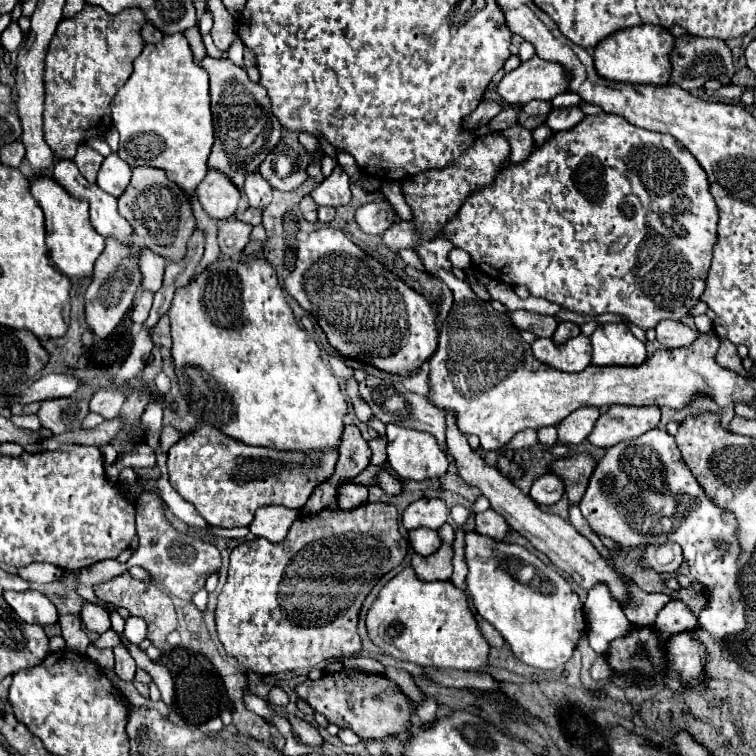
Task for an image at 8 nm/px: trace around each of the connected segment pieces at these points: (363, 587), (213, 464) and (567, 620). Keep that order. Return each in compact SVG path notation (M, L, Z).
M362 504L356 510L350 512L342 512L342 510L322 510L320 514L302 514L294 520L286 540L272 544L264 538L254 538L252 542L242 542L236 548L232 548L230 554L230 570L228 570L228 580L224 584L224 590L218 596L218 604L216 604L216 632L218 638L226 650L226 654L230 654L236 662L240 662L246 670L254 672L254 674L280 674L286 670L296 670L296 668L312 668L328 658L336 658L342 654L352 654L358 652L362 648L362 644L358 642L358 632L356 632L356 624L358 624L358 612L360 606L364 602L364 598L370 594L370 590L374 588L374 584L392 568L396 568L404 556L406 556L406 540L402 538L400 530L398 530L398 512L394 506L388 504Z
M196 426L168 450L168 480L172 488L206 518L210 526L250 526L254 512L264 504L302 508L316 486L326 482L336 468L338 450L270 450L246 446L212 426Z
M474 530L466 532L464 562L468 566L466 590L472 596L476 614L480 614L486 622L490 622L502 634L502 638L512 648L518 660L522 660L528 666L540 668L540 670L554 670L572 656L576 642L586 632L586 620L584 620L578 594L570 588L570 584L554 568L540 562L524 546L494 540Z

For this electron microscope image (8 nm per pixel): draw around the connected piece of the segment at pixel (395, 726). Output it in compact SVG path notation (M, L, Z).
M342 670L336 674L324 674L320 680L306 680L296 686L300 700L310 704L314 712L324 714L330 724L348 728L362 740L388 738L406 732L410 726L410 702L398 690L398 686L376 674L362 674L358 670Z

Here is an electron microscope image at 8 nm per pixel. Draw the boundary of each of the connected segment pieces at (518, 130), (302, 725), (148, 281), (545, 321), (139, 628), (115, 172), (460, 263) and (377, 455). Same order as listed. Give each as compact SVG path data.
M516 124L516 126L506 128L502 134L508 138L508 142L510 142L510 146L512 146L510 162L516 162L516 164L520 162L520 164L522 164L522 162L532 154L532 150L534 150L532 132Z
M290 716L290 724L292 724L292 732L298 736L300 742L308 744L308 746L322 746L324 738L320 736L318 728L312 724L312 722L306 722L306 720L300 720L296 716Z
M142 248L142 256L140 256L140 270L142 270L142 286L150 292L156 292L162 286L162 276L164 276L164 268L166 268L166 260L158 254L154 254L148 248Z
M522 310L522 318L510 318L512 324L516 324L518 330L528 330L536 334L538 338L552 338L552 334L558 328L558 322L554 316L544 316L544 314L534 314L528 310Z
M128 616L126 618L126 626L124 626L124 636L132 642L132 644L140 644L142 640L146 640L146 622L142 618L136 616Z
M110 154L104 158L102 166L100 166L100 172L98 172L98 180L96 184L112 194L112 196L122 196L124 188L128 186L128 180L132 176L132 168L128 162L124 162L118 154Z
M454 248L452 252L450 252L450 262L452 262L452 266L454 268L458 268L458 270L466 270L466 268L470 268L472 266L472 258L468 256L468 252L464 252L462 248Z
M376 438L376 440L370 440L370 450L372 450L372 464L374 466L380 466L386 462L386 440L384 438Z

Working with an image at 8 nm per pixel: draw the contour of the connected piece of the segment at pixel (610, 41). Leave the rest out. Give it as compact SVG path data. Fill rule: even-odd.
M638 26L638 28L626 28L622 32L616 32L614 36L602 40L594 50L594 66L600 76L614 82L628 82L628 84L648 84L648 86L668 86L670 74L672 74L672 48L674 48L674 36L656 26Z

